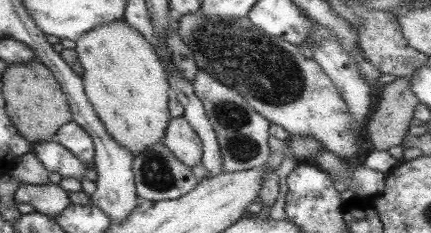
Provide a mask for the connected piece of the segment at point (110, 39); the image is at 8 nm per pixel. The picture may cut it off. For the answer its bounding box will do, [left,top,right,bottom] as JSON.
[72,19,170,156]

